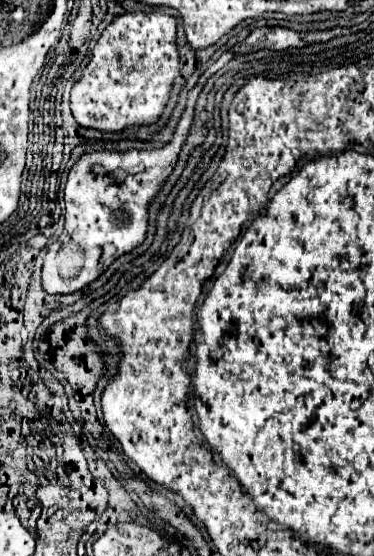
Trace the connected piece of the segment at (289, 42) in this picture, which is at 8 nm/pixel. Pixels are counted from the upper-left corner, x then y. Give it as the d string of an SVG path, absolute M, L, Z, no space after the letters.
M259 27L249 33L249 37L232 50L224 52L221 57L203 73L194 88L188 92L185 111L175 131L175 137L169 145L151 151L91 151L81 155L81 159L69 171L69 179L65 185L65 227L59 239L47 247L47 255L41 267L41 285L49 295L69 295L81 291L89 283L93 283L111 261L117 257L131 253L145 241L149 227L149 207L157 193L163 189L167 177L171 175L181 145L187 141L194 119L194 109L198 96L207 80L222 69L235 53L253 53L259 49L285 51L285 49L301 49L313 43L323 43L335 37L351 34L350 28L335 27L331 31L311 31L297 33L285 27Z

